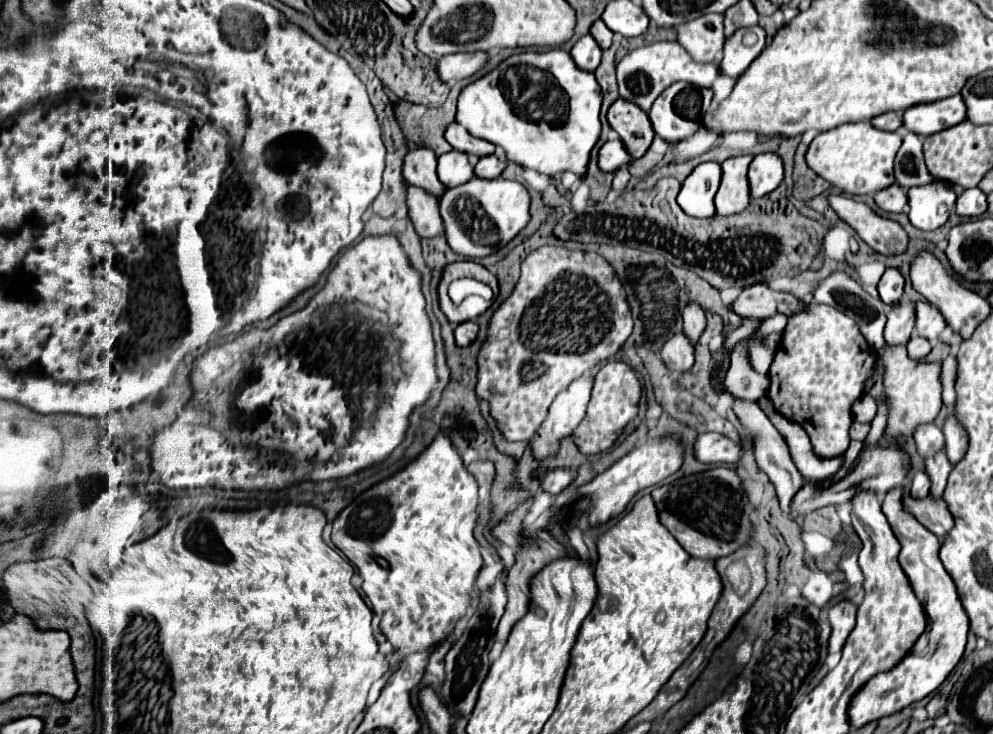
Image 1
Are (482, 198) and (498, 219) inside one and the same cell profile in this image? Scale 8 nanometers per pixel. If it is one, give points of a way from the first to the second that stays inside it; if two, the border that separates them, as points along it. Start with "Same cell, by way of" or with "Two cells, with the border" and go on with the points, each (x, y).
Same cell, by way of (491, 206)

